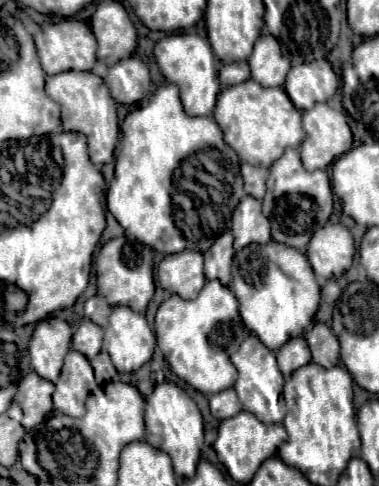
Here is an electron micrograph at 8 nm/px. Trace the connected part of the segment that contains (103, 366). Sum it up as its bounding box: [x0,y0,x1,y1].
[92,351,116,385]

